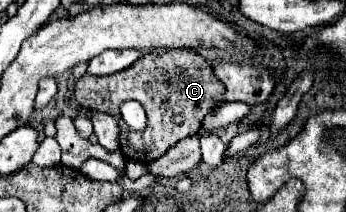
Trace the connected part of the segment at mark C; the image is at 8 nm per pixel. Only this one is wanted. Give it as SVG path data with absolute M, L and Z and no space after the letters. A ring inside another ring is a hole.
M167 50L165 54L145 54L141 60L137 60L131 68L123 72L109 74L109 76L85 74L79 78L79 82L75 82L75 98L81 106L93 108L93 110L99 108L117 118L119 128L121 128L121 134L119 134L121 152L127 160L133 160L133 162L139 162L139 160L153 162L161 158L179 140L197 134L197 130L201 128L203 116L211 112L213 108L225 104L223 94L225 94L225 86L213 74L213 66L201 54L193 50ZM159 78L167 78L167 86L169 86L167 98L161 96ZM125 100L137 100L145 108L149 126L143 132L131 130L123 122L119 114L119 106ZM175 114L183 116L181 124L173 122Z

